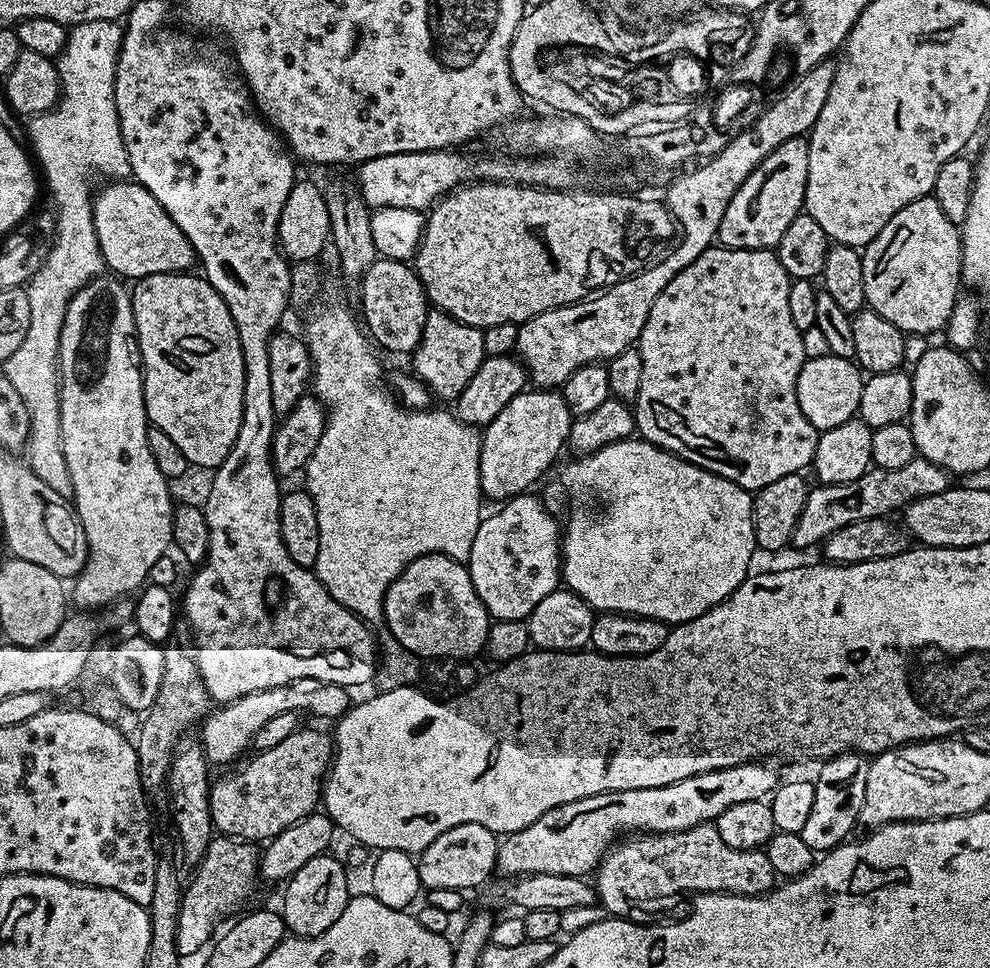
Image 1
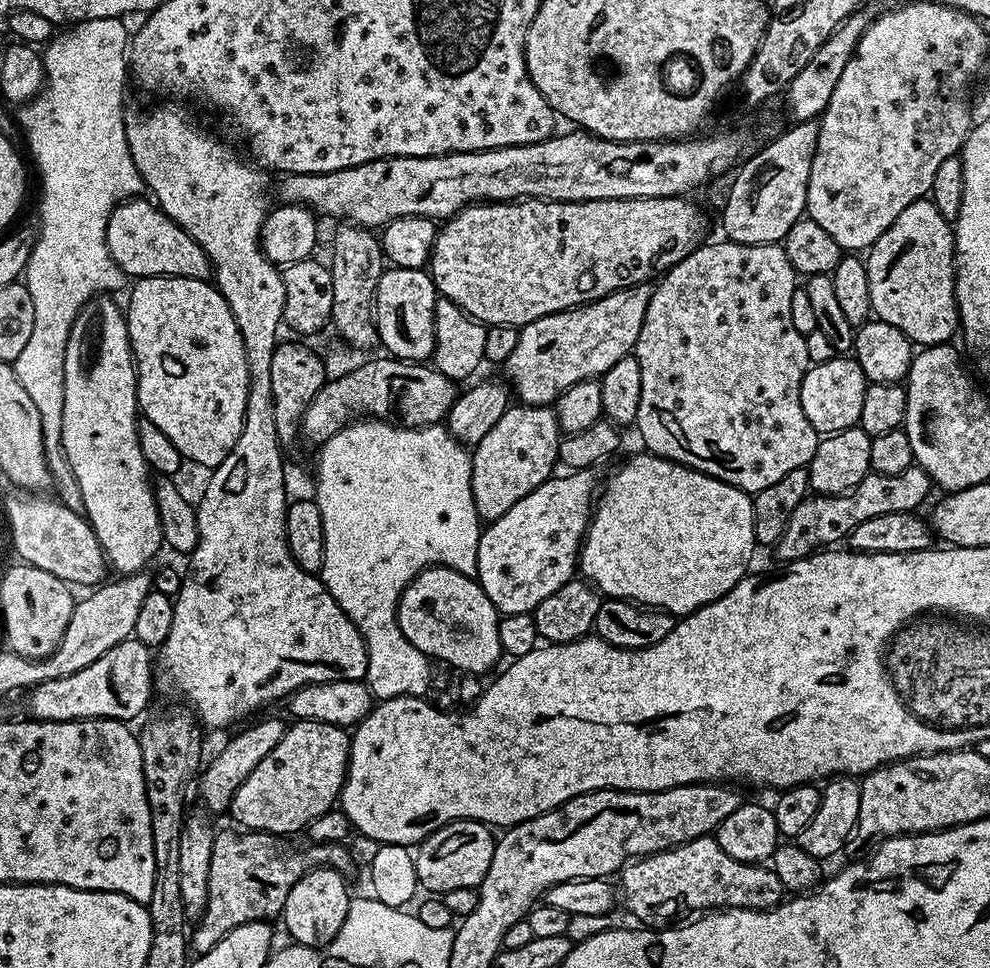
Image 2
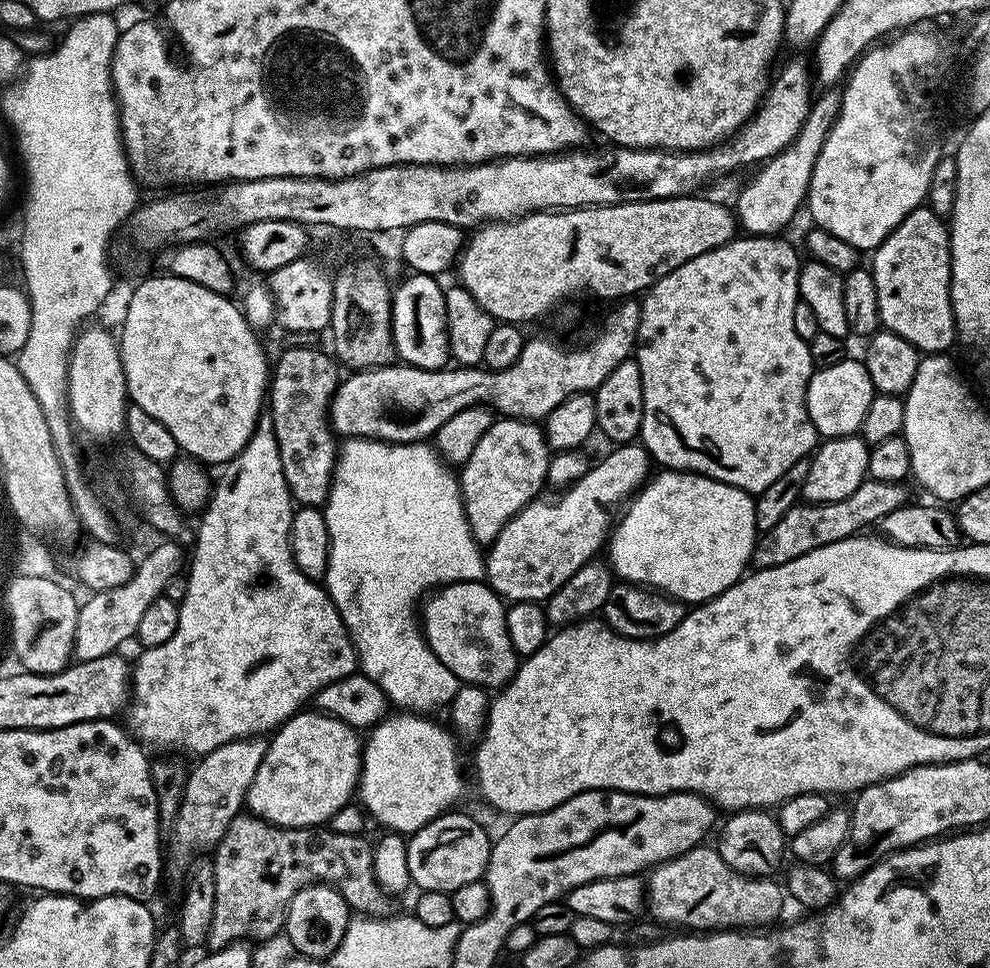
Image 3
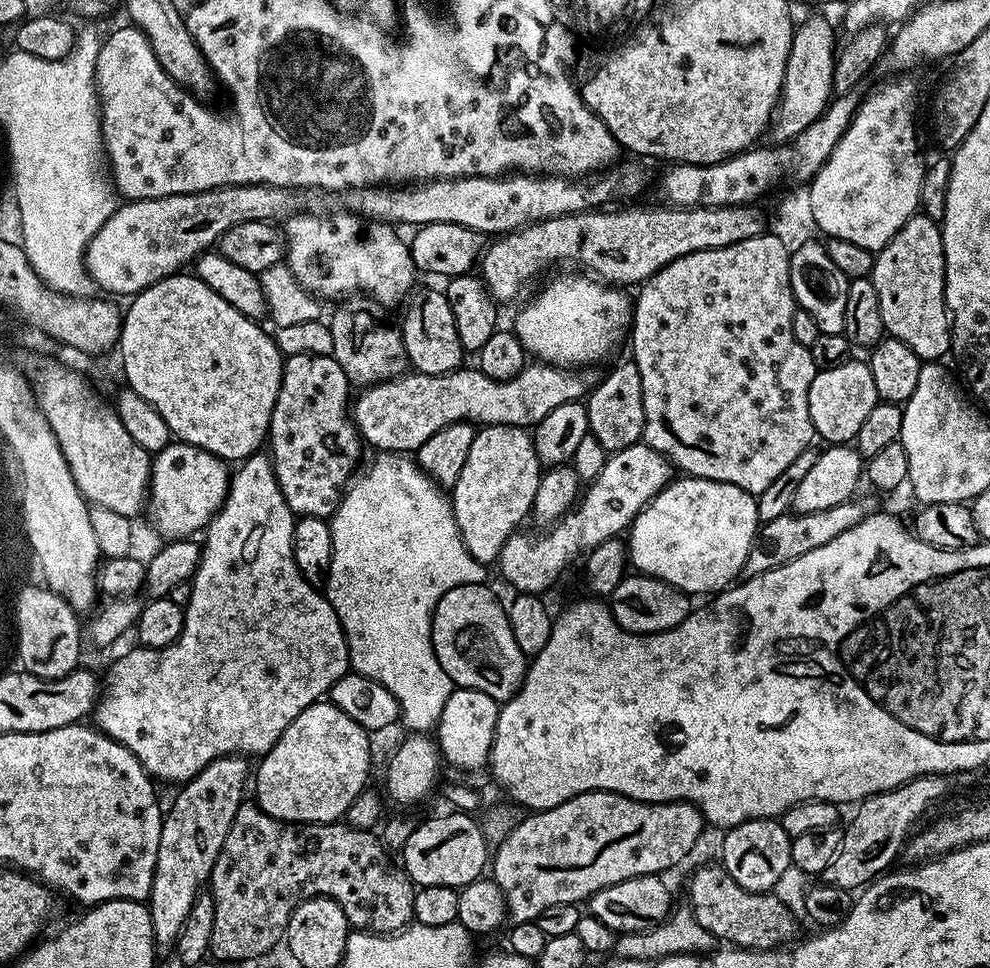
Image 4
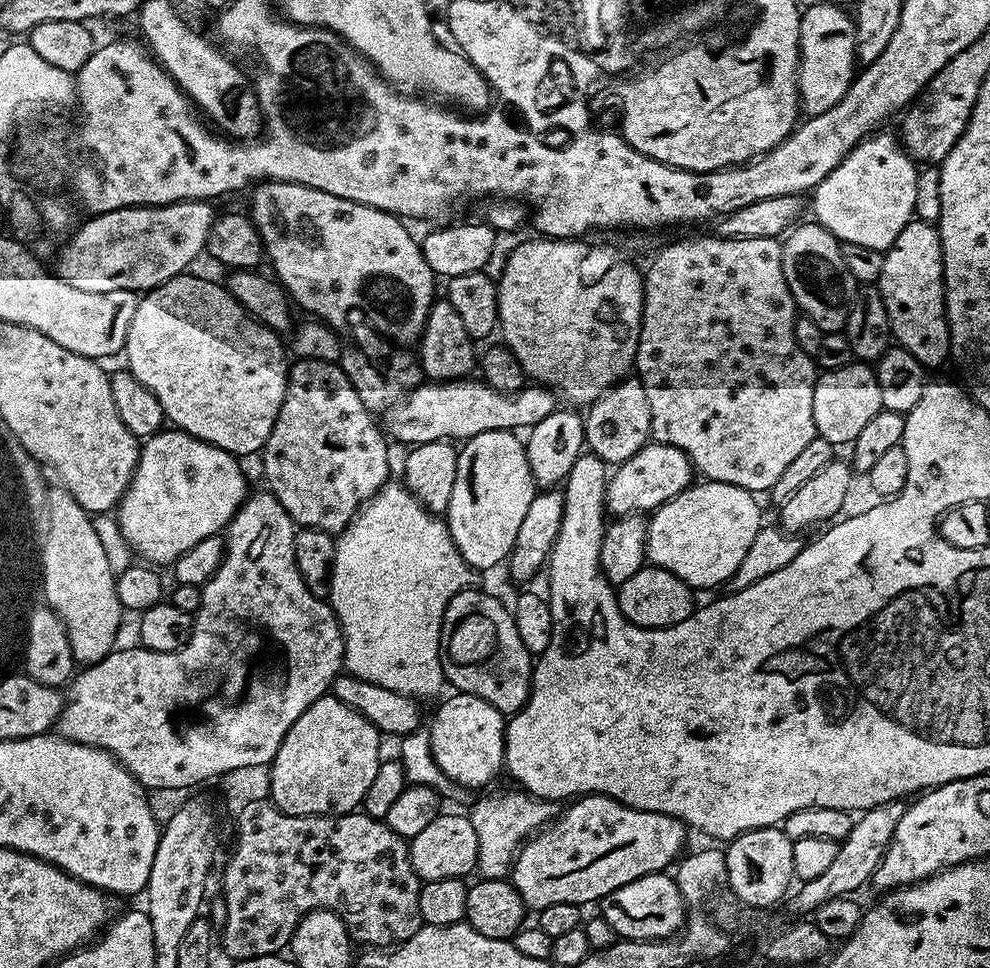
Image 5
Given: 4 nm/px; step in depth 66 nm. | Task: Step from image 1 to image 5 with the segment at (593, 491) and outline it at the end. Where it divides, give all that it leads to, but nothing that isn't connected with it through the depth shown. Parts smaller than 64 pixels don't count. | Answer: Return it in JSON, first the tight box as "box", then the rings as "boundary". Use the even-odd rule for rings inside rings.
{"box":[646,480,762,590],"boundary":[[[709,480],[707,482],[693,482],[686,490],[682,490],[682,494],[678,494],[674,498],[670,498],[661,508],[657,508],[651,513],[648,520],[648,543],[646,545],[646,556],[655,567],[662,570],[670,570],[670,574],[674,574],[678,578],[682,578],[682,582],[686,582],[689,588],[699,590],[699,588],[716,588],[727,585],[728,579],[734,574],[734,570],[738,570],[738,566],[742,566],[742,558],[746,558],[746,550],[750,550],[750,542],[754,542],[754,534],[758,534],[758,530],[762,526],[760,520],[760,504],[755,495],[747,492],[745,488],[738,486],[730,486],[723,484],[717,480]]]}

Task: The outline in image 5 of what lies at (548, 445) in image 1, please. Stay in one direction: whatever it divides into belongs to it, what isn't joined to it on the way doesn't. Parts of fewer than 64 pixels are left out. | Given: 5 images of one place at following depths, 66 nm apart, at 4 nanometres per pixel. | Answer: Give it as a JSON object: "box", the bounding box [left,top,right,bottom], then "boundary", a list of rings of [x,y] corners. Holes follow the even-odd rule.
{"box":[446,430,538,570],"boundary":[[[486,430],[486,434],[463,441],[456,453],[458,474],[454,474],[454,490],[450,494],[446,523],[454,546],[458,546],[458,554],[462,554],[464,561],[477,570],[496,568],[499,564],[501,567],[507,561],[514,547],[514,538],[518,538],[518,526],[522,526],[526,510],[538,491],[532,481],[524,440],[516,436],[519,435],[515,431]]]}

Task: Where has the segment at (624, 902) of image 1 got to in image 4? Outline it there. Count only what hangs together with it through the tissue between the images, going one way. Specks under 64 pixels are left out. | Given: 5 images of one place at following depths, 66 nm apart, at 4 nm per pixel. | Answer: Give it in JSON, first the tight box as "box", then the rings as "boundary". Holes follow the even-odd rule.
{"box":[686,863,797,948],"boundary":[[[719,863],[708,864],[689,878],[686,904],[692,909],[698,926],[728,946],[778,948],[791,945],[797,939],[796,916],[776,894],[742,890]]]}

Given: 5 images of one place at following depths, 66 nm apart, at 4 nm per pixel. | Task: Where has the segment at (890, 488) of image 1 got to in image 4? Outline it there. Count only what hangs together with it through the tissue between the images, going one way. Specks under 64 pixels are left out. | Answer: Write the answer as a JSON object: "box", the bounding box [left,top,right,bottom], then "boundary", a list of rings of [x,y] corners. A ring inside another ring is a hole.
{"box":[743,498,870,579],"boundary":[[[853,498],[838,506],[830,506],[830,510],[814,510],[810,514],[792,512],[763,521],[759,525],[750,554],[746,554],[743,579],[758,578],[758,574],[766,574],[778,566],[786,566],[786,562],[794,562],[794,558],[802,558],[802,554],[810,554],[810,550],[826,546],[826,542],[838,538],[842,530],[858,526],[858,522],[862,522],[869,512],[870,508],[860,498]]]}

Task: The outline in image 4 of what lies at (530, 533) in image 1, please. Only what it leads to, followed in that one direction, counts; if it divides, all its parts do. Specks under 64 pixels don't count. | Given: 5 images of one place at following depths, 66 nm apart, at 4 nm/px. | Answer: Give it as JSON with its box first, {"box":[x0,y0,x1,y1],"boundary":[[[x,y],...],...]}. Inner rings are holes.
{"box":[498,443,674,594],"boundary":[[[646,443],[626,446],[626,450],[611,453],[600,473],[583,489],[575,507],[551,525],[545,536],[535,540],[532,536],[514,534],[504,543],[498,567],[505,582],[513,584],[520,594],[544,594],[571,566],[575,556],[583,557],[591,548],[627,533],[637,514],[670,483],[673,476],[674,468],[668,457]]]}

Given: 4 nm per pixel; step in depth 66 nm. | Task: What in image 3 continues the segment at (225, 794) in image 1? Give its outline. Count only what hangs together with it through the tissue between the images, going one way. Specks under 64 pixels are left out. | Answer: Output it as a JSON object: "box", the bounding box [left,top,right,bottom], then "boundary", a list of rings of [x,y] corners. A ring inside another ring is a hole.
{"box":[246,710,362,828],"boundary":[[[301,710],[295,716],[291,716],[286,723],[276,729],[274,735],[268,740],[268,749],[262,758],[262,766],[258,766],[258,774],[254,774],[254,782],[250,782],[250,790],[246,801],[246,808],[251,815],[269,820],[272,824],[277,824],[283,828],[316,828],[324,826],[331,821],[338,810],[342,810],[353,799],[360,782],[360,762],[362,759],[362,736],[357,729],[351,728],[346,722],[342,722],[333,716],[325,716],[319,710]]]}

